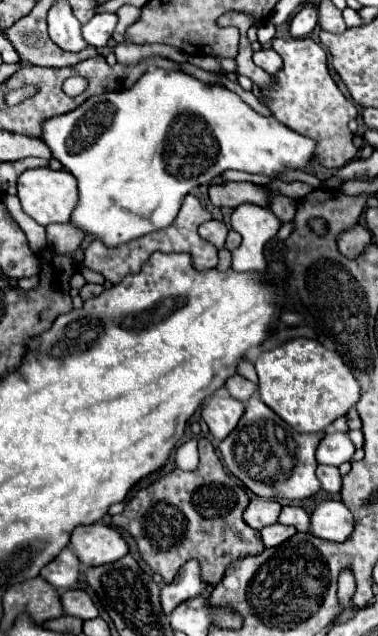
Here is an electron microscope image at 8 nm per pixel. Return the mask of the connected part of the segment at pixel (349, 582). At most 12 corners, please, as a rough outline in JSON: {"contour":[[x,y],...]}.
{"contour":[[351,569],[339,575],[343,611],[353,609],[355,577]]}

